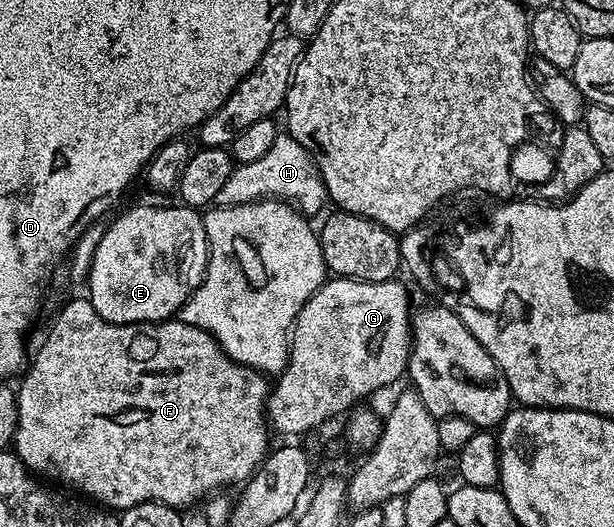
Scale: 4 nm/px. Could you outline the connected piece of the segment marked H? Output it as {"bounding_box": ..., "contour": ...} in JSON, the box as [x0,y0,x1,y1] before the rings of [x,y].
{"bounding_box":[214,133,327,217],"contour":[[[279,133],[276,141],[272,141],[272,149],[268,149],[260,161],[235,166],[228,181],[224,181],[224,186],[220,188],[220,193],[216,193],[214,203],[219,207],[235,207],[245,203],[255,204],[259,199],[276,199],[288,203],[310,217],[314,217],[322,206],[327,206],[326,186],[318,162],[289,133]]]}

